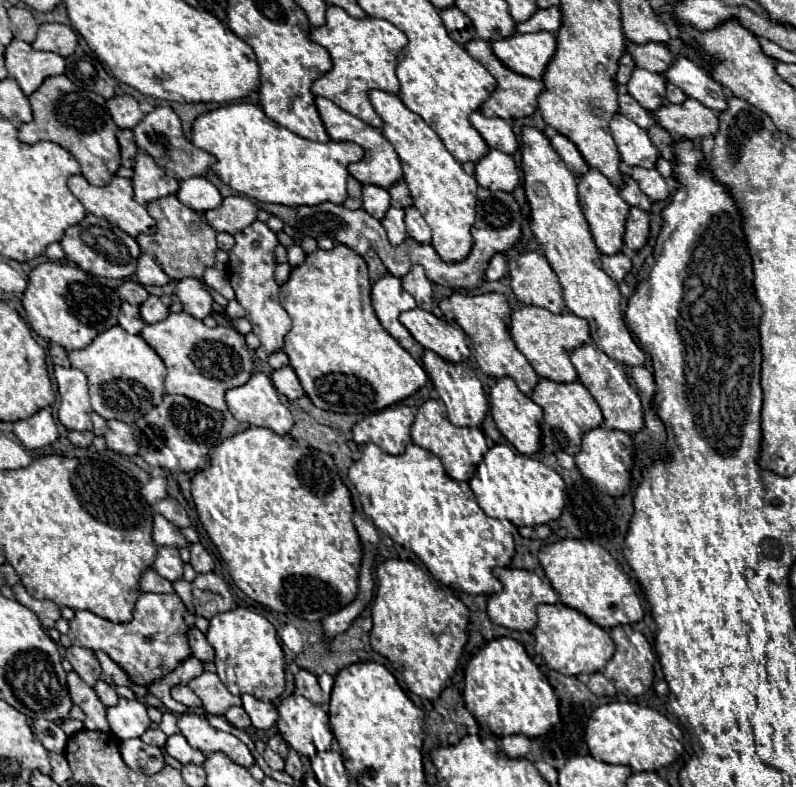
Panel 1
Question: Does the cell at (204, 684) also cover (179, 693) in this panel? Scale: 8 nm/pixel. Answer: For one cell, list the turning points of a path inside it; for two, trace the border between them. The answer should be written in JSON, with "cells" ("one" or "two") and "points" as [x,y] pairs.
{"cells":"two","points":[[188,686],[201,700],[201,710]]}

